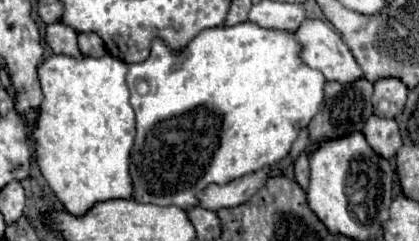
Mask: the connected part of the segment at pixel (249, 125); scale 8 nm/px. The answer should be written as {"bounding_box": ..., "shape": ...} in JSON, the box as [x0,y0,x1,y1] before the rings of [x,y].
{"bounding_box":[126,22,325,210],"shape":[[[241,22],[237,26],[217,26],[211,30],[203,30],[199,32],[181,52],[173,52],[171,48],[165,46],[165,42],[161,38],[153,38],[151,42],[151,54],[145,62],[139,64],[129,64],[126,74],[126,82],[130,91],[130,102],[136,115],[136,136],[133,145],[133,162],[139,166],[129,166],[129,174],[131,174],[131,182],[133,182],[133,196],[137,202],[151,202],[151,204],[175,204],[183,210],[189,210],[191,206],[197,206],[197,192],[205,190],[209,184],[227,184],[235,178],[241,178],[245,174],[257,172],[261,170],[265,164],[273,166],[279,160],[283,160],[289,150],[291,144],[295,142],[295,138],[299,136],[301,128],[305,128],[311,118],[317,114],[317,108],[321,104],[321,100],[325,98],[323,94],[323,84],[325,84],[325,76],[321,76],[321,72],[309,68],[299,56],[297,52],[301,50],[301,46],[293,40],[291,32],[281,32],[281,30],[265,30],[259,28],[257,24],[251,22]]]}

